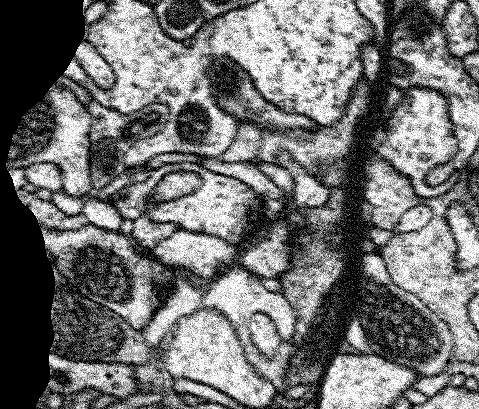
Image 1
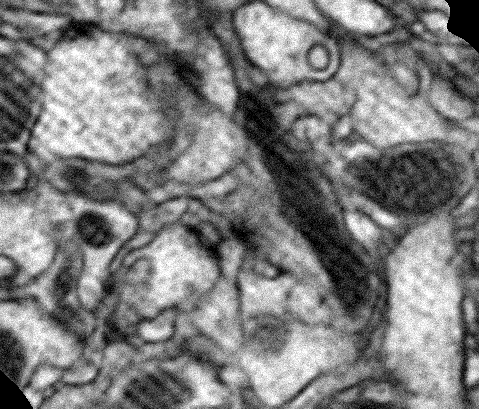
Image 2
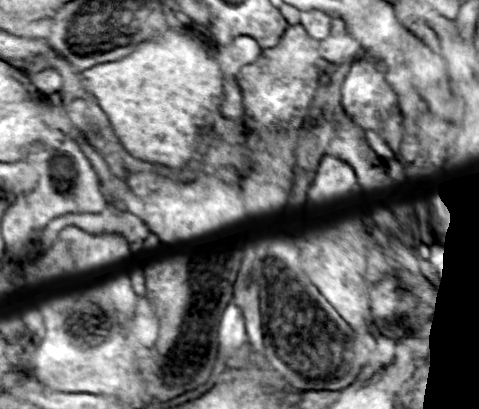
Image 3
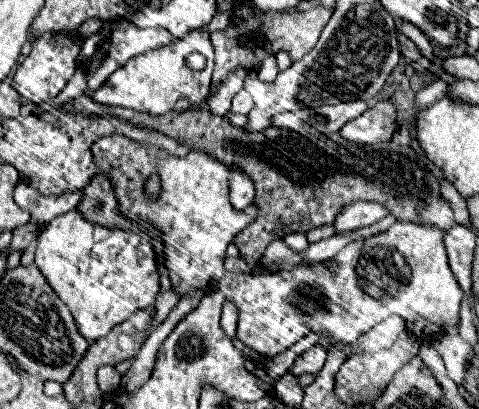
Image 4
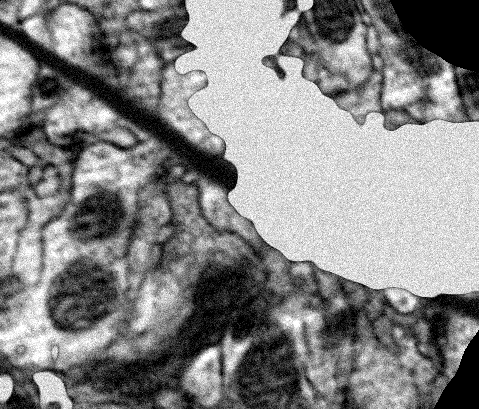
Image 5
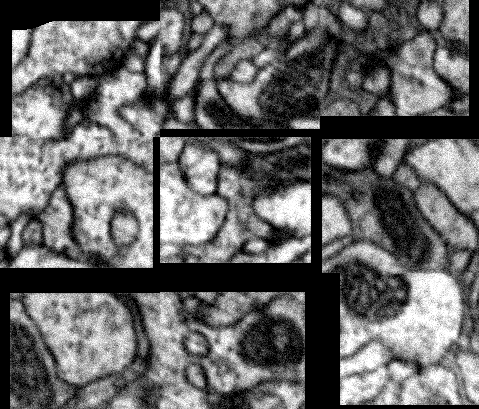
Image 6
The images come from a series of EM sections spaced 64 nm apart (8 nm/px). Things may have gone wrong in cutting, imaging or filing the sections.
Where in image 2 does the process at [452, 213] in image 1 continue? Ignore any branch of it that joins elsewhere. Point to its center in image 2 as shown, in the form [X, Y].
[403, 75]

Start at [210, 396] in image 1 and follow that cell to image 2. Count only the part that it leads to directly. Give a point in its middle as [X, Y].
[417, 349]

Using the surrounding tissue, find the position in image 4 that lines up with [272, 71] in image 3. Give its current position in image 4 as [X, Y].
[39, 167]

